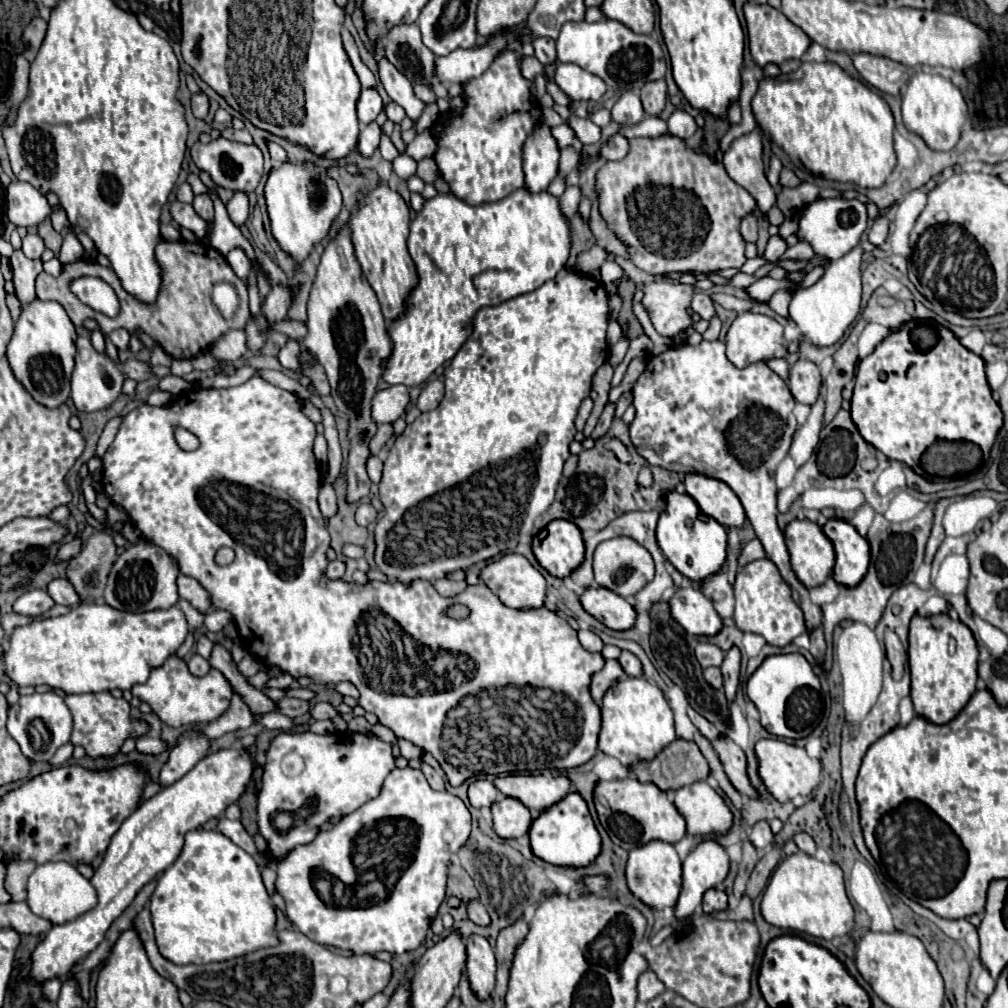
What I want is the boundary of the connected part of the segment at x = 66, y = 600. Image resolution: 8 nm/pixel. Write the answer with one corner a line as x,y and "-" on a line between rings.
56,578
52,582
48,582
48,594
52,596
52,600
56,604
64,604
64,606
74,606
80,602
80,598
76,596
72,584
68,584
66,578

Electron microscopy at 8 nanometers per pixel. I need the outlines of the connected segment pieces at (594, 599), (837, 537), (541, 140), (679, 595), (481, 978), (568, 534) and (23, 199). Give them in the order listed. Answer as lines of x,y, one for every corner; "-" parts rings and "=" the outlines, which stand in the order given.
588,586
580,594
580,604
610,630
628,630
636,622
634,608
622,596
602,586
=
830,518
824,524
824,534
832,540
836,550
836,566
834,580
842,586
856,586
870,562
870,546
864,536
856,532
856,528
840,518
=
538,124
530,132
530,136
524,144
524,188
530,194
538,194
548,188
548,184
554,180
554,176
558,172
558,158
560,158
560,150
558,150
554,136
550,134
550,128
546,124
=
678,588
668,604
670,616
688,634
712,636
722,628
722,618
714,610
712,602
698,588
=
470,936
466,942
466,952
468,952
468,980
470,988
476,994
478,1000
488,1000
492,990
494,990
494,972
496,972
496,960
494,960
494,950
484,940
482,936
=
552,520
546,530
548,536
544,540
532,540
532,552
538,564
556,578
570,576
572,568
578,568
580,560
584,560
580,530
568,520
=
12,182
8,186
8,218
12,224
22,228
38,226
50,212
48,200
28,182

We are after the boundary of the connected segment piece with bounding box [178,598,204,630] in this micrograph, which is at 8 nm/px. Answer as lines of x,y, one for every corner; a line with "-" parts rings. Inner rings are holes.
180,598
178,606
180,606
180,608
182,608
182,612
186,614
186,620
188,620
190,628
192,628
192,630
202,630
202,622
204,622
202,612
200,612
200,610
196,610
196,608
194,608
188,600
184,600
184,598

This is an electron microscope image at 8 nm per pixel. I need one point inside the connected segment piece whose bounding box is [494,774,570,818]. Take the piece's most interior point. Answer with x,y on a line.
538,792

